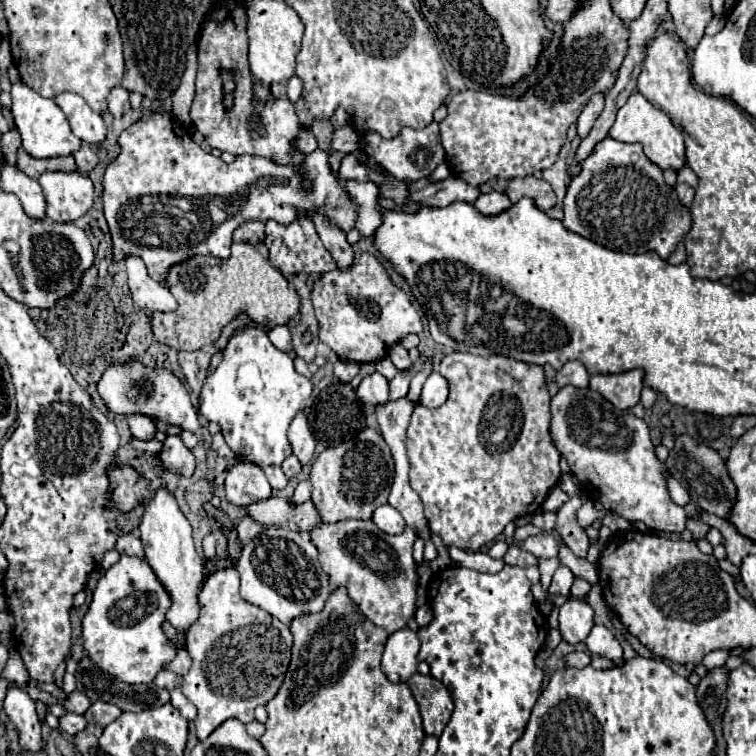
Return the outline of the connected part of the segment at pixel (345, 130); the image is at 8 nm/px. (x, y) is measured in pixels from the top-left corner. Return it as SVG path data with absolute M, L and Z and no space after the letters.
M349 123L345 127L335 129L333 149L359 149L359 135L351 129Z

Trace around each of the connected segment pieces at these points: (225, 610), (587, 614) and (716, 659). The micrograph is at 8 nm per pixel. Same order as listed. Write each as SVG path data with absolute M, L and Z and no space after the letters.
M235 567L219 569L213 575L209 575L199 591L199 605L201 613L199 619L189 627L187 631L187 651L193 659L193 665L189 673L181 681L183 695L195 703L197 707L197 737L199 741L207 739L223 721L235 717L243 723L253 721L253 711L257 705L265 705L269 699L273 699L283 683L285 671L291 661L291 645L293 637L289 631L289 625L283 625L273 619L267 611L247 603L239 595L239 573Z
M571 597L559 607L559 631L567 643L577 645L585 641L591 627L593 627L593 609L587 599Z
M716 650L711 653L708 653L702 661L702 664L707 669L712 669L713 667L719 667L721 665L724 665L726 660L728 659L730 655L730 650Z

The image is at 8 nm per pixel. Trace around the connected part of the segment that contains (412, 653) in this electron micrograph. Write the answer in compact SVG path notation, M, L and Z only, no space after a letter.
M411 629L395 631L383 653L381 669L391 683L407 683L409 677L417 671L417 653L419 653L419 639L417 633Z

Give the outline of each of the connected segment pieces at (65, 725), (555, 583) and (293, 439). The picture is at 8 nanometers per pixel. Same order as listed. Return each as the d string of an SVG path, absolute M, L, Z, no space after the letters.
M65 713L63 717L59 717L59 727L69 733L69 735L75 735L79 731L83 731L83 727L87 725L85 717L83 715L77 715L77 713Z
M559 565L559 569L553 575L553 581L549 585L549 593L553 593L553 595L557 595L557 593L559 595L569 595L571 583L573 583L573 573L565 565Z
M301 411L291 427L289 427L289 443L293 447L293 455L299 459L301 465L309 463L313 459L313 453L315 453L315 439L309 431L309 425L307 425L307 415L305 411Z

